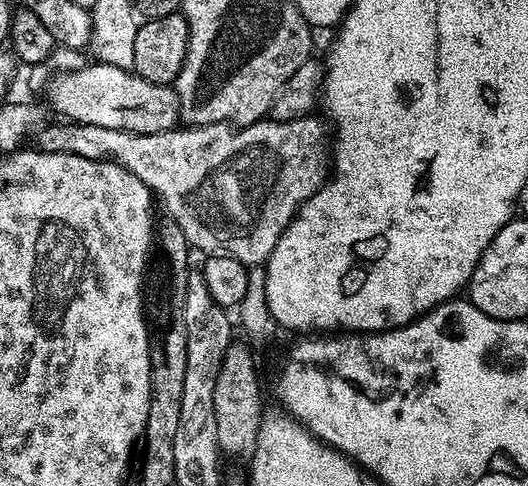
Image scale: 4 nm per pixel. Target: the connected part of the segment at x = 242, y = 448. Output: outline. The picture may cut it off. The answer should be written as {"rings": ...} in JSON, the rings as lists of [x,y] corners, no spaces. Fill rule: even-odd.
{"rings":[[[240,343],[231,344],[227,347],[227,355],[223,355],[219,379],[215,381],[217,445],[226,458],[228,456],[252,458],[257,446],[262,416],[261,377],[257,374],[257,361],[247,346]]]}

